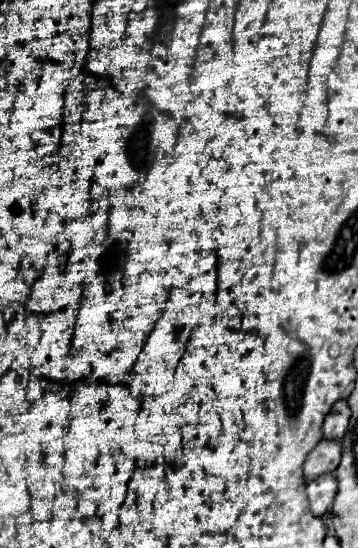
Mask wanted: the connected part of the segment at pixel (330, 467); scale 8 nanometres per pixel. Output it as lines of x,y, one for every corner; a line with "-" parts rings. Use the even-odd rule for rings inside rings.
322,440
304,462
306,480
314,480
322,474
332,474
340,464
342,440

